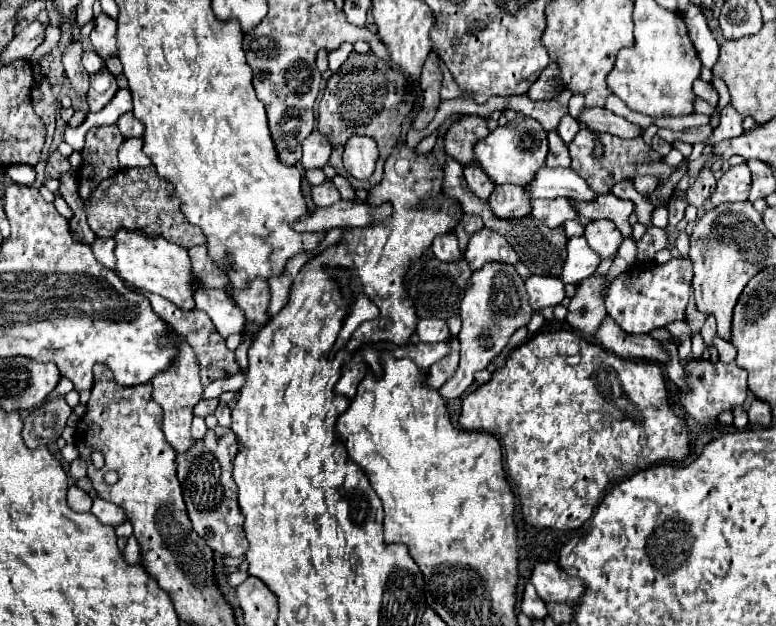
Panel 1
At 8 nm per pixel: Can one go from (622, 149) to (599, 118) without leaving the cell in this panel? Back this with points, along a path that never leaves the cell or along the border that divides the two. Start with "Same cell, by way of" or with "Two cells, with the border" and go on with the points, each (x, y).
Two cells, with the border (582, 126), (588, 127), (591, 131), (596, 132), (596, 134), (608, 133), (611, 135), (616, 135), (621, 139), (631, 140), (642, 136)

